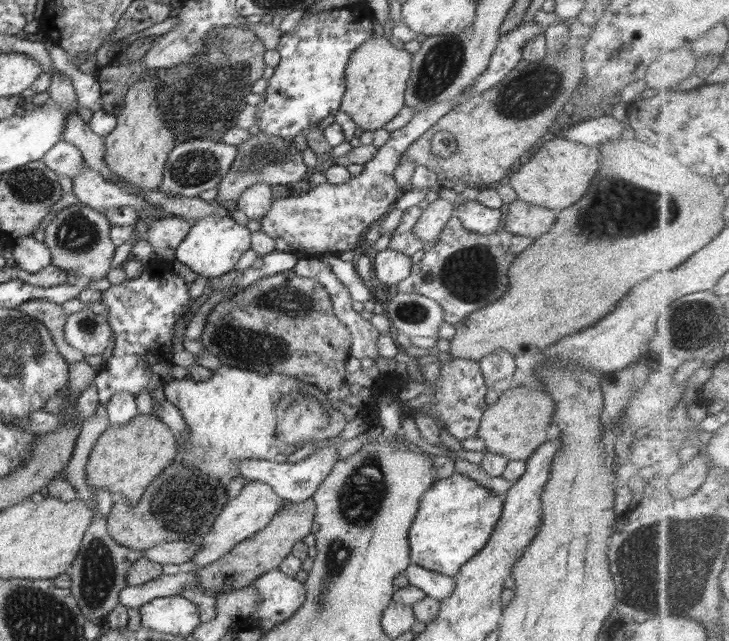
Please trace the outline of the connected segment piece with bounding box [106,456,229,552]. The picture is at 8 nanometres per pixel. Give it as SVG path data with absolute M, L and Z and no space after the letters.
M176 456L172 463L156 476L135 506L131 506L124 497L116 497L112 511L106 517L108 533L118 544L140 552L164 541L188 541L200 544L201 539L209 532L229 502L226 485L227 483L223 484L220 479L209 478L208 474L196 469L196 466L184 465L182 459Z

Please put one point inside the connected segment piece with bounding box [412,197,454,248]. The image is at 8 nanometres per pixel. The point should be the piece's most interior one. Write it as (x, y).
(432, 221)

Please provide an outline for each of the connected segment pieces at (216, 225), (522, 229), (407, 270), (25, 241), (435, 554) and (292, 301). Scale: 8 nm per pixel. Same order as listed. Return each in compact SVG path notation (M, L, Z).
M210 215L196 219L186 238L176 247L174 258L199 276L216 277L234 270L246 250L251 248L251 232L230 215Z
M517 198L503 207L502 229L538 240L552 230L557 215L549 208L528 204Z
M387 248L374 256L371 274L375 283L387 288L404 280L411 273L412 264L408 255Z
M33 236L20 237L16 240L13 257L22 270L31 273L40 272L46 266L52 265L50 249Z
M453 474L447 479L435 480L431 488L421 499L420 507L412 527L409 529L409 558L412 564L418 564L432 572L454 577L460 568L473 558L488 543L503 510L503 500L468 476Z
M294 270L264 276L262 279L254 281L251 285L238 290L234 296L218 302L218 304L214 305L212 311L206 318L202 335L204 348L206 348L206 350L210 350L216 358L219 358L222 365L228 365L236 368L246 368L252 371L258 371L258 373L264 373L264 375L268 375L268 373L282 373L282 375L294 376L306 383L316 385L316 387L324 390L324 392L330 392L331 394L334 394L345 380L347 372L344 366L346 366L346 362L349 358L350 343L352 343L351 340L352 336L350 336L348 328L346 328L345 324L342 324L342 321L340 321L339 318L334 316L334 308L332 308L328 292L317 280L297 275Z

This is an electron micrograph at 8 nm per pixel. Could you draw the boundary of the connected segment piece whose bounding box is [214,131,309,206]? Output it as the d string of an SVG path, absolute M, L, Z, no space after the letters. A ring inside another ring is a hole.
M260 131L237 147L237 156L231 168L216 186L218 191L214 202L222 206L224 201L236 201L246 188L250 188L256 182L270 184L278 190L283 190L307 178L308 172L309 170L304 164L303 152L296 148L293 141L285 142L276 135Z

